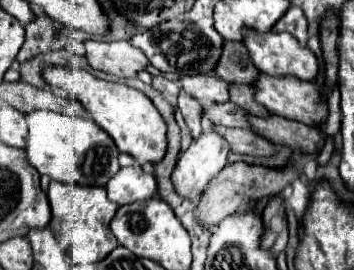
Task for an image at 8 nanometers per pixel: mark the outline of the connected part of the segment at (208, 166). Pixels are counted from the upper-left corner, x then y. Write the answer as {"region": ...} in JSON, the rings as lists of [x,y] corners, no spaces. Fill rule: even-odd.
{"region":[[[205,127],[203,135],[191,143],[173,169],[171,181],[175,191],[181,193],[183,199],[197,203],[205,185],[209,185],[209,181],[227,165],[227,155],[229,145],[213,131],[213,127]]]}

